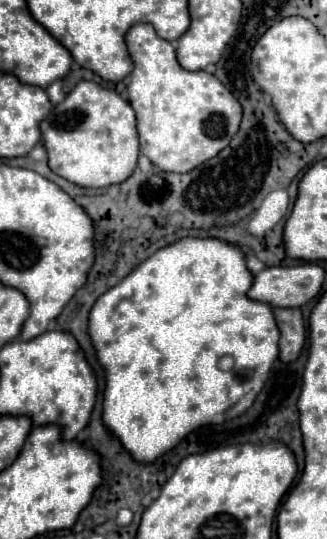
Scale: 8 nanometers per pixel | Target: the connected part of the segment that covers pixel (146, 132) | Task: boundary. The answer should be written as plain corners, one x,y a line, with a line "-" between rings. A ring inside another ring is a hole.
135,24
125,44
133,60
127,98
137,114
141,152
163,172
189,172
217,156
239,130
241,106
209,72
187,72
177,64
175,48
161,40
153,26

